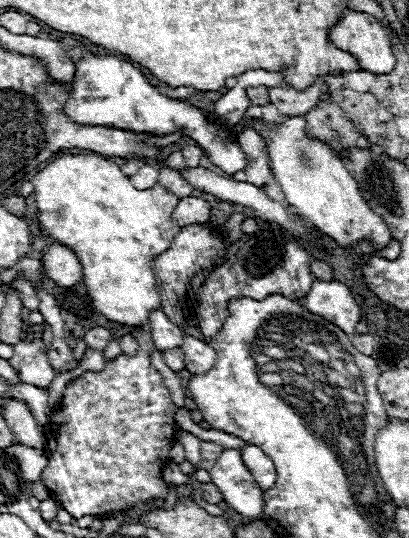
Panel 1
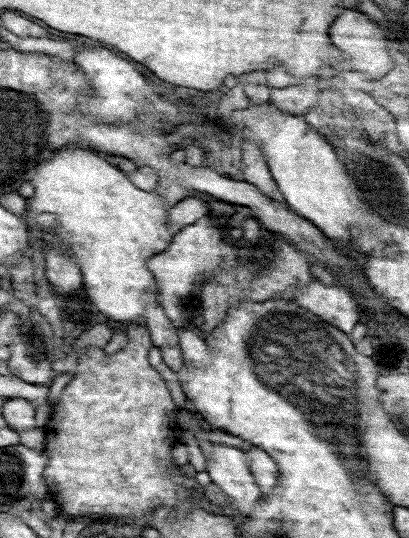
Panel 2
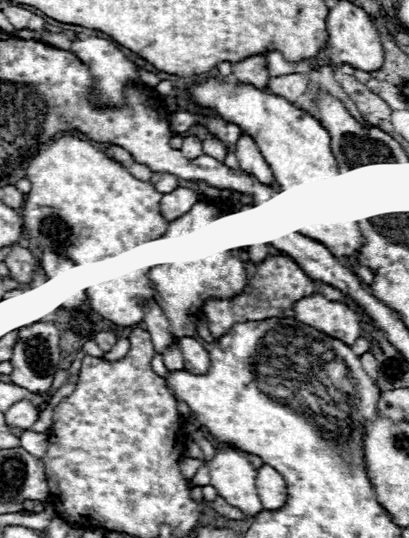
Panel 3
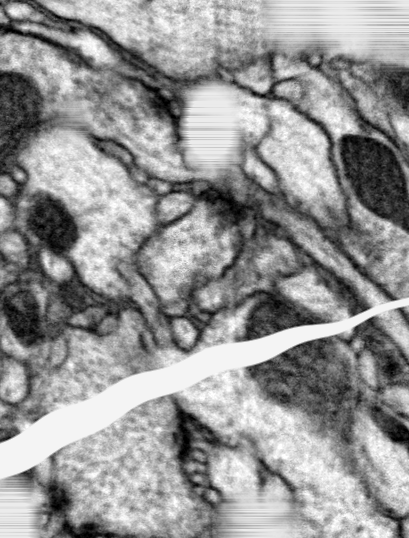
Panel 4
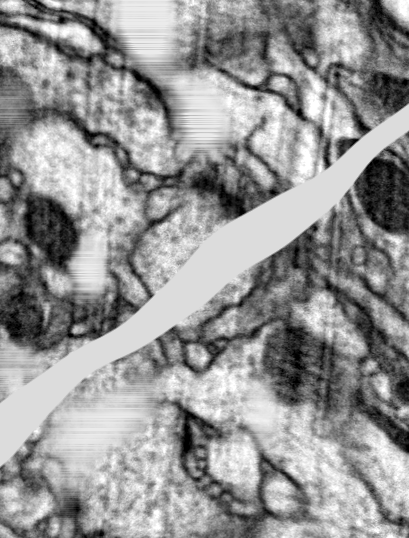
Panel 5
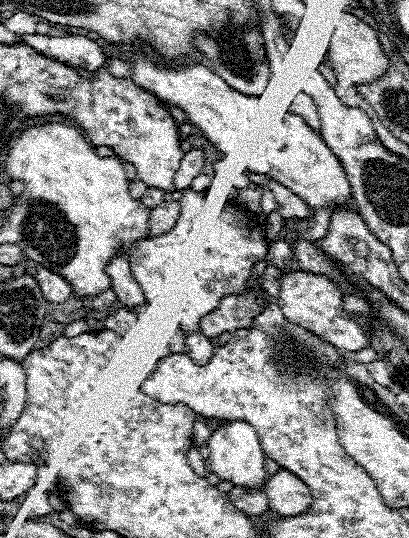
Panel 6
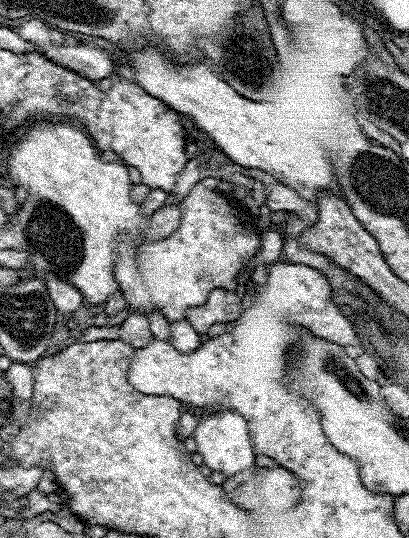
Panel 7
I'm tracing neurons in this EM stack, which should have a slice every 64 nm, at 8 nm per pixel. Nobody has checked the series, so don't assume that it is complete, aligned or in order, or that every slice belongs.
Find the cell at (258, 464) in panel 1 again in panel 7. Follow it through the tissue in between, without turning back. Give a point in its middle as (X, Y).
(282, 491)

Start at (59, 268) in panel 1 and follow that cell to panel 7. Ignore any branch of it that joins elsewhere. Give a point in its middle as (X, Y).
(67, 299)

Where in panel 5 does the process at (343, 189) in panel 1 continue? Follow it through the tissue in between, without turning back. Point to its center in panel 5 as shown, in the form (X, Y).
(244, 116)

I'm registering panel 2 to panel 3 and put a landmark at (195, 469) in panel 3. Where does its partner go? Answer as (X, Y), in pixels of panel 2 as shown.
(190, 456)

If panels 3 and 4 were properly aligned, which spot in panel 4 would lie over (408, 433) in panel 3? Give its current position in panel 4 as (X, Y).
(406, 427)

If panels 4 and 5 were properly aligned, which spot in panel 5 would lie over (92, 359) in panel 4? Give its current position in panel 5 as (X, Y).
(108, 388)

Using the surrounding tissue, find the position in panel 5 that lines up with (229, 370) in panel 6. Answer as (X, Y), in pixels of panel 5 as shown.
(226, 376)

